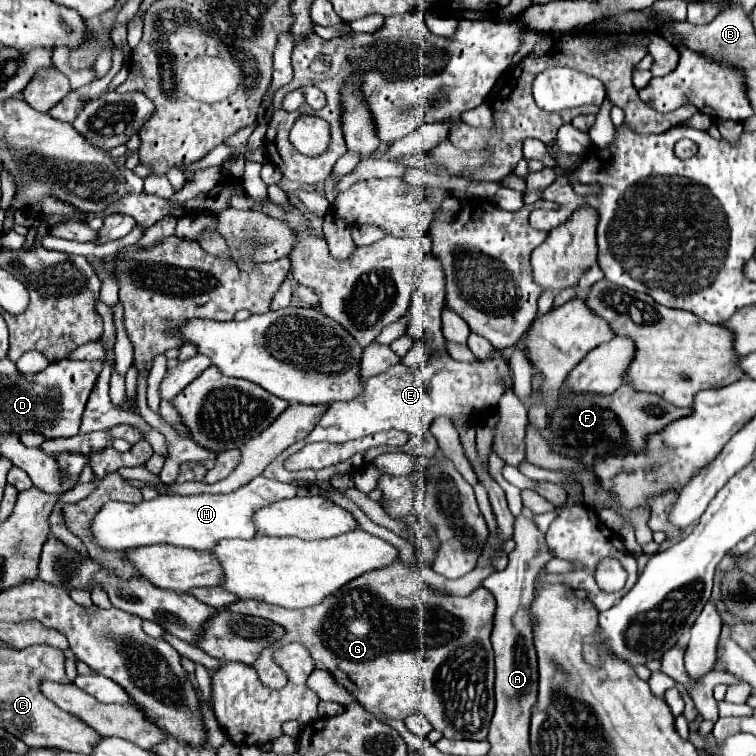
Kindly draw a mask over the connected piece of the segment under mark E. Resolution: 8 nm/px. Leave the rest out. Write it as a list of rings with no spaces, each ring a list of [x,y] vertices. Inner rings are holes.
[[[496,352],[494,358],[488,362],[474,362],[474,364],[462,364],[462,362],[452,360],[450,356],[432,358],[432,360],[428,358],[426,366],[420,370],[414,370],[414,372],[416,374],[412,374],[412,370],[406,370],[404,364],[398,364],[398,366],[392,366],[384,374],[378,374],[378,376],[366,380],[364,392],[360,394],[360,398],[354,398],[350,402],[334,402],[330,406],[330,410],[322,414],[320,422],[308,434],[308,438],[288,446],[270,466],[266,466],[262,476],[278,480],[278,482],[306,480],[306,472],[292,474],[288,470],[284,470],[284,466],[282,466],[286,456],[298,452],[304,444],[318,442],[318,440],[328,440],[328,442],[338,444],[338,442],[356,440],[356,438],[362,438],[368,434],[376,434],[382,430],[394,430],[394,428],[398,428],[410,436],[408,442],[400,448],[400,452],[412,454],[414,458],[420,458],[420,456],[430,458],[438,448],[436,438],[430,432],[430,424],[436,416],[454,418],[464,412],[466,414],[470,414],[470,412],[484,414],[488,408],[498,404],[498,400],[506,392],[508,380],[510,380],[508,364],[502,358],[502,352]]]

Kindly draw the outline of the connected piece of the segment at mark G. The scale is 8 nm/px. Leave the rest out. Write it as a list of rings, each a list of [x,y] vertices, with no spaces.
[[[398,558],[394,566],[384,566],[382,570],[372,570],[370,574],[358,576],[354,582],[350,582],[350,586],[342,586],[342,590],[336,590],[318,606],[286,610],[282,606],[268,606],[258,600],[242,600],[226,606],[226,610],[260,616],[286,628],[286,638],[268,646],[254,664],[260,680],[272,690],[278,690],[288,682],[286,674],[282,674],[282,668],[272,658],[274,652],[286,642],[302,642],[316,668],[328,670],[336,682],[374,716],[404,720],[410,714],[424,712],[430,724],[446,738],[486,740],[490,718],[494,714],[494,652],[490,634],[496,600],[490,590],[480,586],[474,590],[474,594],[462,598],[454,594],[438,594],[438,590],[422,586],[420,568],[416,564],[408,564]]]

